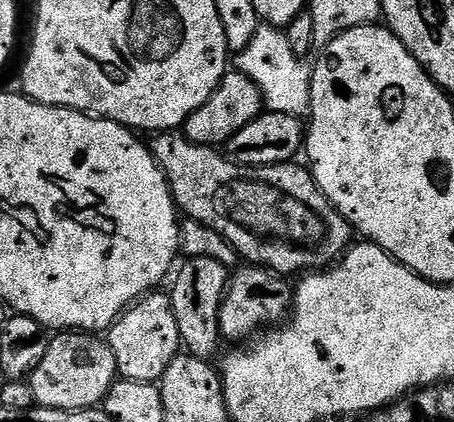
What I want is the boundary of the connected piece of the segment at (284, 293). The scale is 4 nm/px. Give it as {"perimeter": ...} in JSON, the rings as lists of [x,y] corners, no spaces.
{"perimeter":[[[250,264],[238,267],[228,279],[219,313],[219,333],[224,339],[241,342],[250,339],[257,328],[280,323],[293,305],[293,288],[288,279],[275,271]]]}

